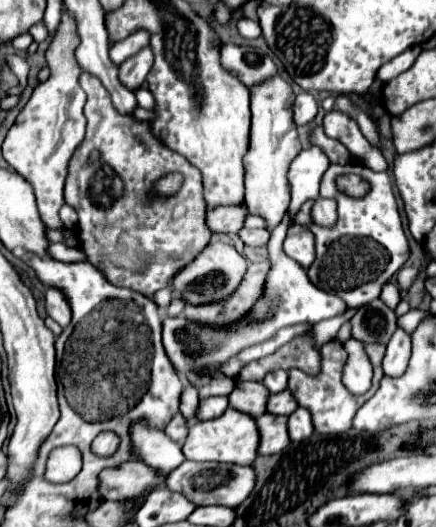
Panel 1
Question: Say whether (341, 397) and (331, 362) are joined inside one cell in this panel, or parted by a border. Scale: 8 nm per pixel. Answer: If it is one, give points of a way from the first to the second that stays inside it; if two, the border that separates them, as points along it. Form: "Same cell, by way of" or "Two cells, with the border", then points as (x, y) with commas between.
Same cell, by way of (336, 379)

